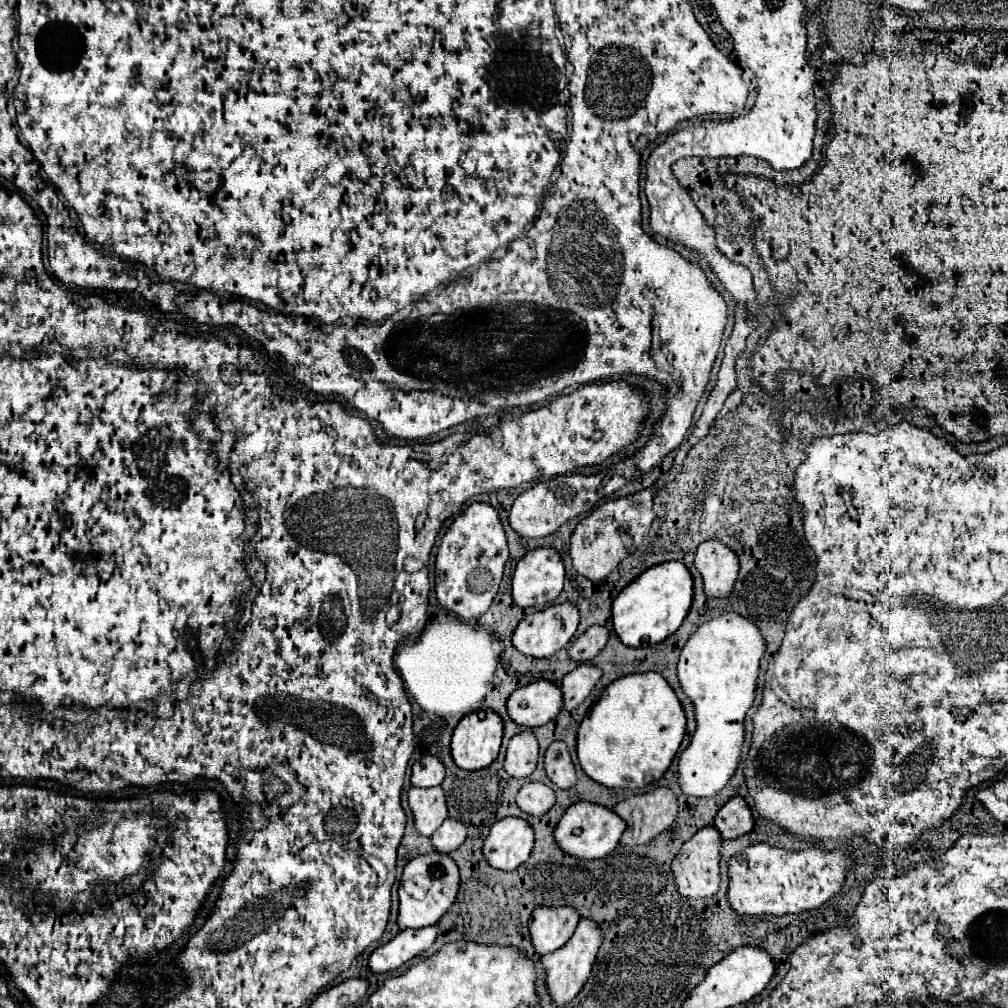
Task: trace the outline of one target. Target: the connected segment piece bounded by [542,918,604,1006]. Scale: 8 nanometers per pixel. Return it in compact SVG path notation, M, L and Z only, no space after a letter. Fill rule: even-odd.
M582 918L576 932L574 932L574 936L568 940L568 944L564 944L564 948L560 948L560 950L556 950L552 954L546 954L542 958L542 964L546 966L548 992L550 992L552 1000L558 1006L568 1004L582 990L582 986L590 978L590 972L592 972L592 966L594 966L594 960L596 960L596 954L598 954L602 942L604 942L602 928L594 920Z

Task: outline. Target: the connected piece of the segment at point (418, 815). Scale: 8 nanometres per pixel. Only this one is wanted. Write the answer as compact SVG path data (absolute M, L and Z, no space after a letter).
M442 786L410 788L408 802L414 814L416 830L424 836L432 836L434 830L448 818L448 806Z

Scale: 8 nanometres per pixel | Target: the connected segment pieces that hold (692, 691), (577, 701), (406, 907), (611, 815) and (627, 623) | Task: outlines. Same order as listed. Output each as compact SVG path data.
M724 612L718 618L702 624L686 642L682 648L682 656L678 660L678 680L686 696L694 702L696 710L696 732L692 736L692 742L688 750L682 752L678 762L678 780L688 796L716 796L734 776L740 756L742 756L742 744L744 744L744 718L748 708L754 702L756 684L758 684L758 670L760 660L766 654L766 642L750 620L736 612Z
M580 664L572 672L568 672L562 678L564 708L566 710L578 708L588 698L588 694L592 692L592 688L598 684L600 678L602 678L602 670L592 664Z
M432 852L432 854L422 854L410 860L404 868L402 882L398 888L400 894L400 914L398 914L398 926L400 930L404 928L424 928L436 924L444 912L452 906L456 900L460 886L460 874L456 862L448 854Z
M576 802L560 818L560 824L556 826L556 842L560 844L560 848L564 848L564 852L576 858L596 860L608 856L620 844L626 828L628 824L620 816L616 816L614 810L592 802Z
M662 562L642 572L628 584L612 604L612 624L618 638L628 646L658 644L674 634L690 612L694 600L694 578L682 562Z

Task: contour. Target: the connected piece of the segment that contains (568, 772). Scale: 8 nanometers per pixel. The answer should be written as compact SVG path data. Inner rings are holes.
M556 740L548 746L544 756L544 768L558 788L572 788L576 784L576 768L566 742Z

